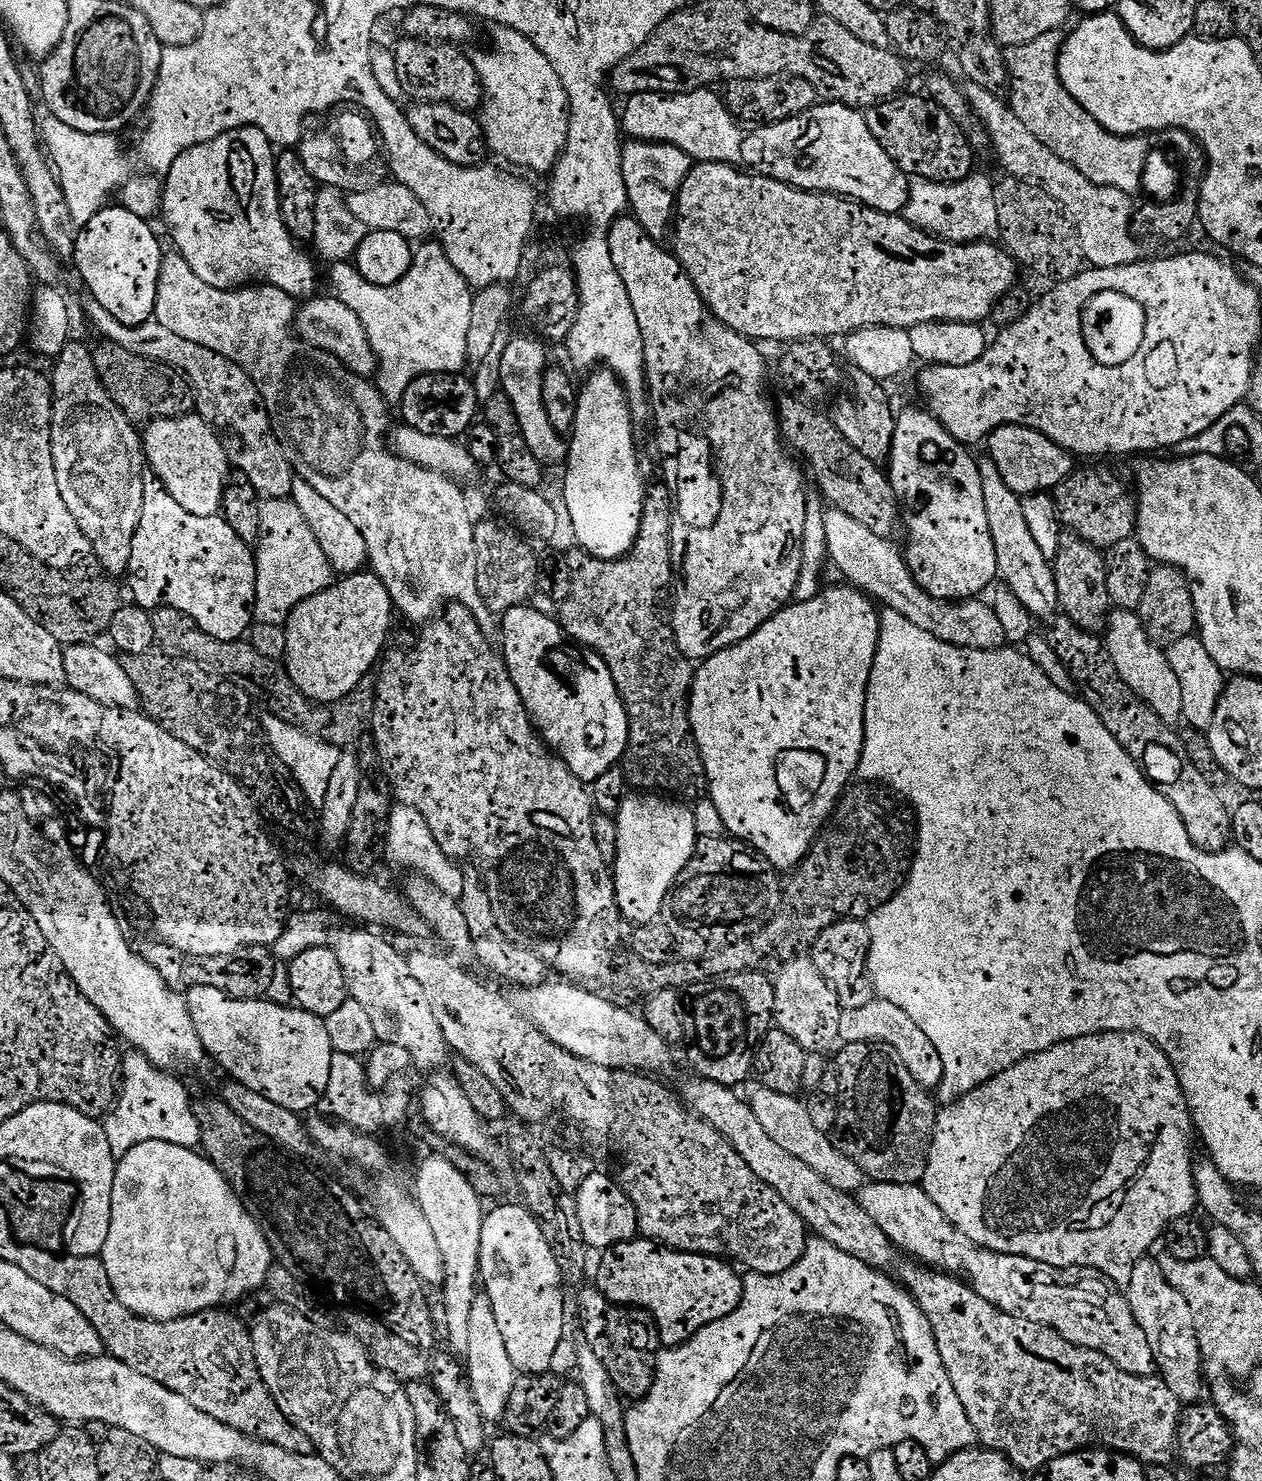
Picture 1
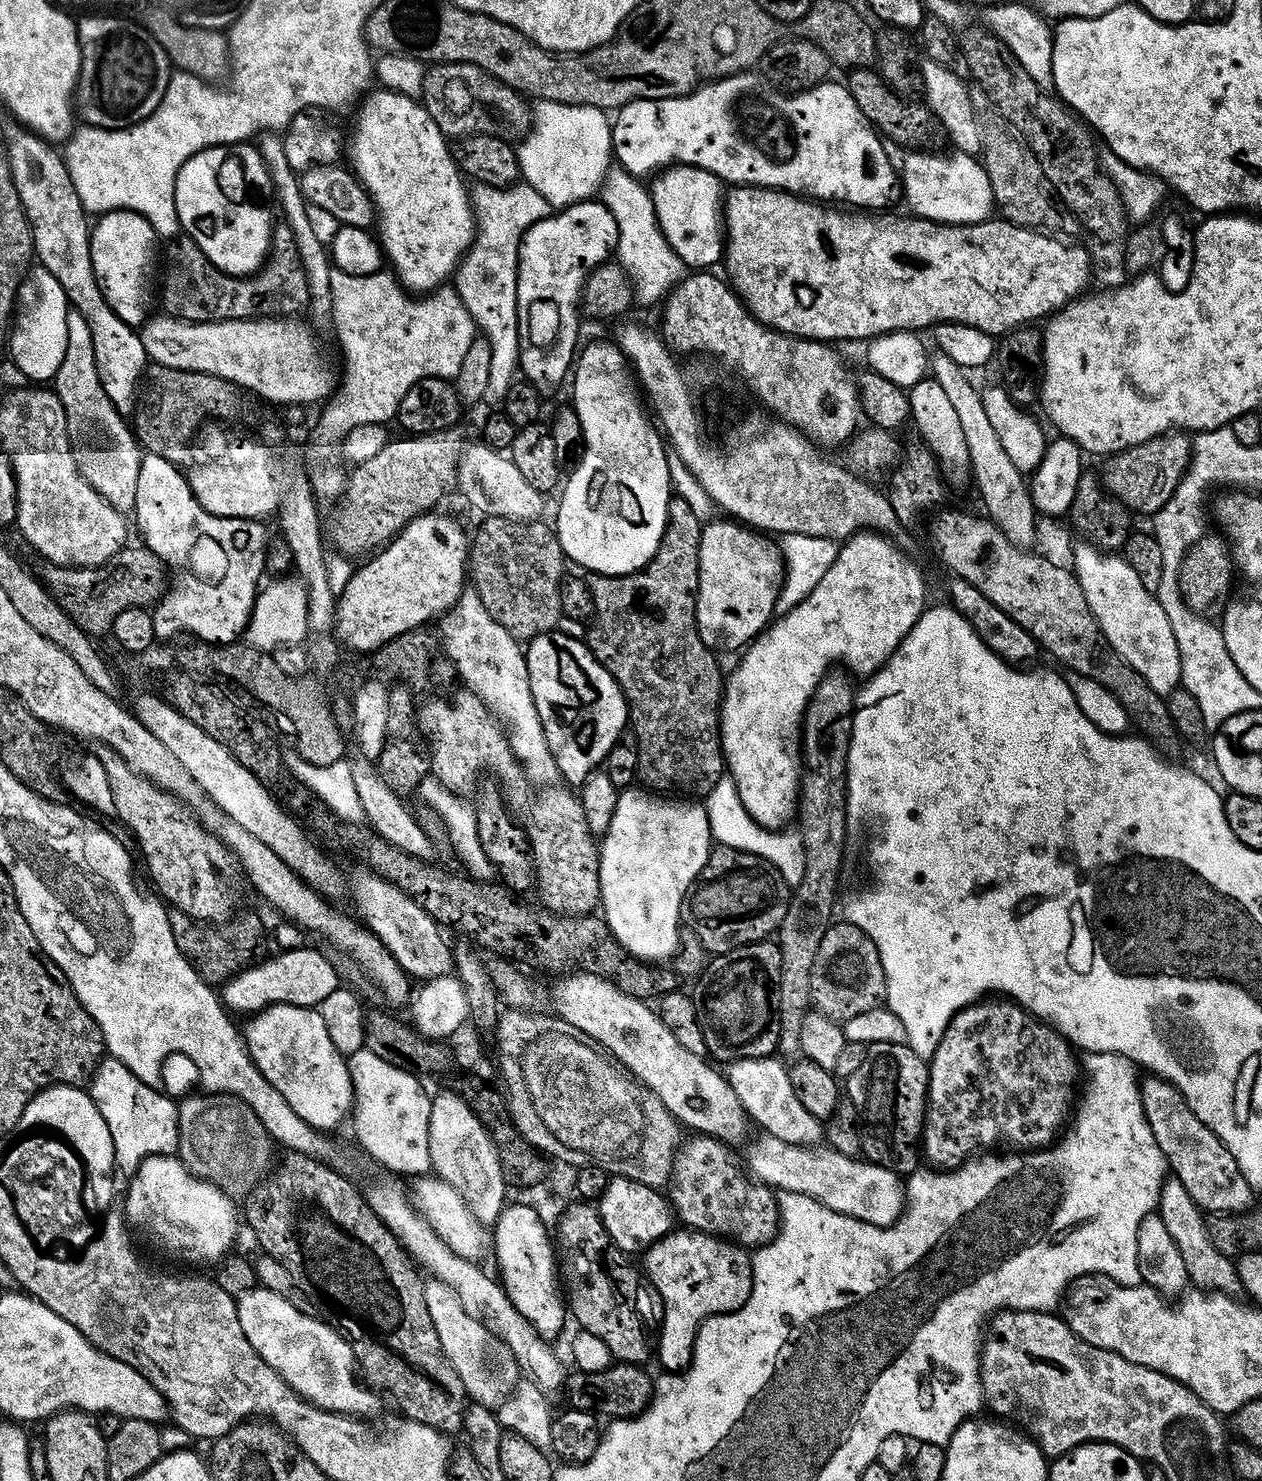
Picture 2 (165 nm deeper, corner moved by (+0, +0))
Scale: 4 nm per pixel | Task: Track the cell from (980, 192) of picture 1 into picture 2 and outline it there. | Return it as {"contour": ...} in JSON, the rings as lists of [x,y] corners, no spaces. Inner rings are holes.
{"contour":[[[916,150],[902,164],[902,196],[908,199],[915,215],[935,224],[982,224],[993,219],[996,195],[983,163],[975,156],[951,154],[931,156],[928,150]]]}

